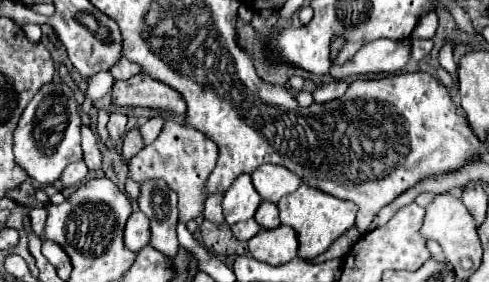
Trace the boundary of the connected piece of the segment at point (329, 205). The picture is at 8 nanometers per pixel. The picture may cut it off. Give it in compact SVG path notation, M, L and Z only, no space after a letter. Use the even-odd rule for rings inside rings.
M301 185L295 193L285 195L279 203L279 213L281 213L281 223L289 225L295 229L297 239L299 239L299 249L297 257L309 261L325 253L341 235L345 235L353 225L355 225L355 215L357 215L357 205L351 201L337 199L333 195L327 195L319 189Z

